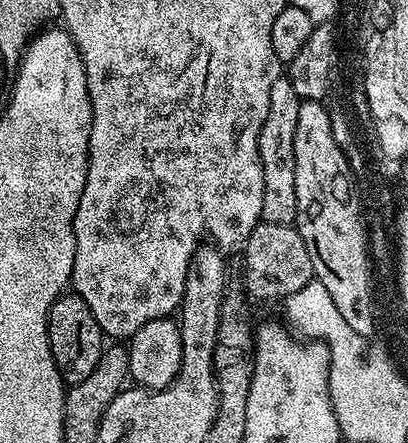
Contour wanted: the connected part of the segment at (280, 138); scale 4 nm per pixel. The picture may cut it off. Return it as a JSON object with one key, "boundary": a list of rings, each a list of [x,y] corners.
{"boundary":[[[280,75],[277,83],[273,83],[273,91],[269,91],[269,115],[265,115],[265,123],[259,136],[259,158],[263,172],[262,220],[282,225],[288,225],[288,217],[291,217],[295,207],[293,131],[297,131],[300,100],[301,98],[293,91],[290,76]]]}

